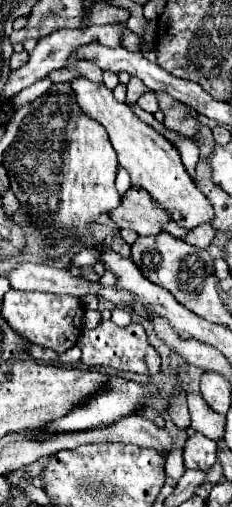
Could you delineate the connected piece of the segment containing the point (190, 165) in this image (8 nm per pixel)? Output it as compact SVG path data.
M137 103L129 105L132 111L145 123L162 133L179 151L182 163L188 174L196 180L195 167L199 160L199 149L193 138L187 138L172 130L167 129L163 123L158 122L153 114L142 110Z

